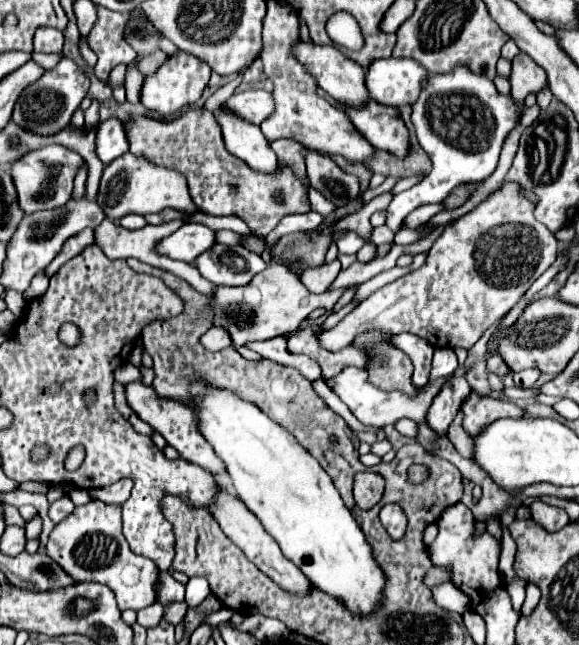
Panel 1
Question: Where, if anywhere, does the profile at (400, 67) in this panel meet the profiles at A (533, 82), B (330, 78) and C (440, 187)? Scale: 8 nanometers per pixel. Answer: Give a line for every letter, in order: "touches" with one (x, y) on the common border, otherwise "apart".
A: apart
B: touches (366, 85)
C: touches (421, 91)

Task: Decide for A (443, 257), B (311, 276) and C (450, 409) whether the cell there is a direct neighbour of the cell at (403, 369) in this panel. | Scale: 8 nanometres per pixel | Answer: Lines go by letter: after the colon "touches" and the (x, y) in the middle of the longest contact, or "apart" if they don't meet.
A: touches (370, 330)
B: apart
C: apart

